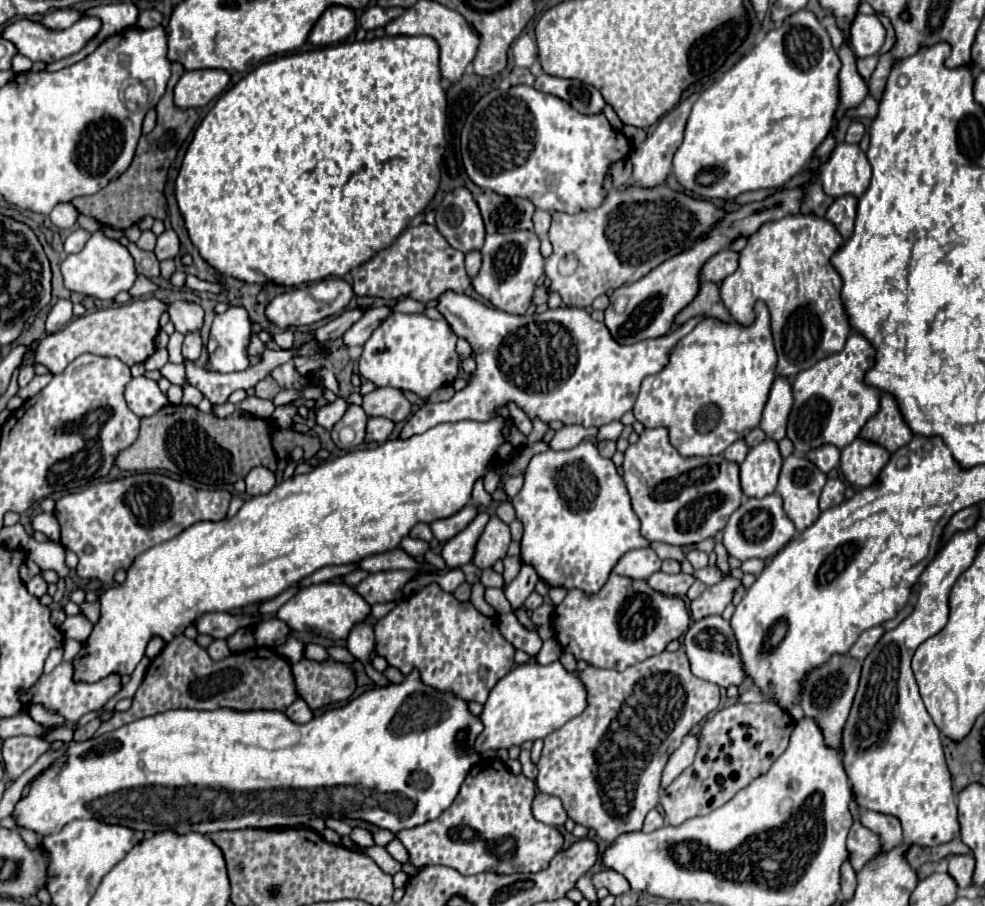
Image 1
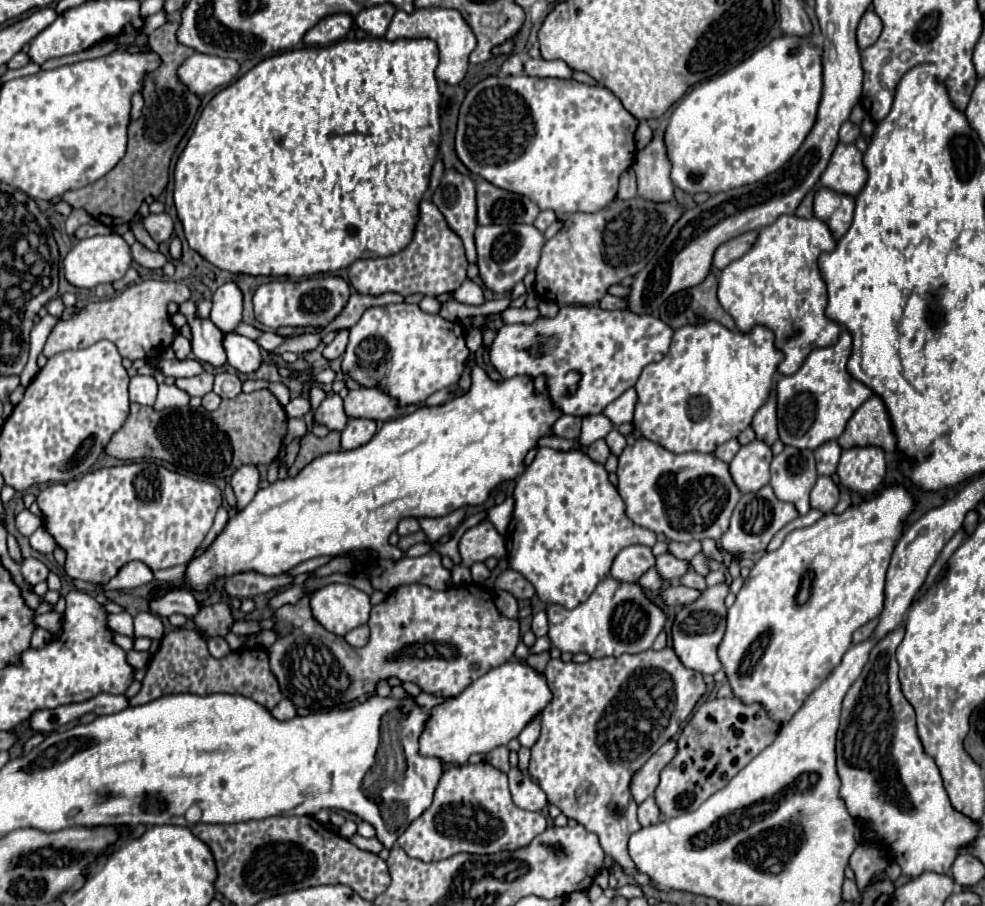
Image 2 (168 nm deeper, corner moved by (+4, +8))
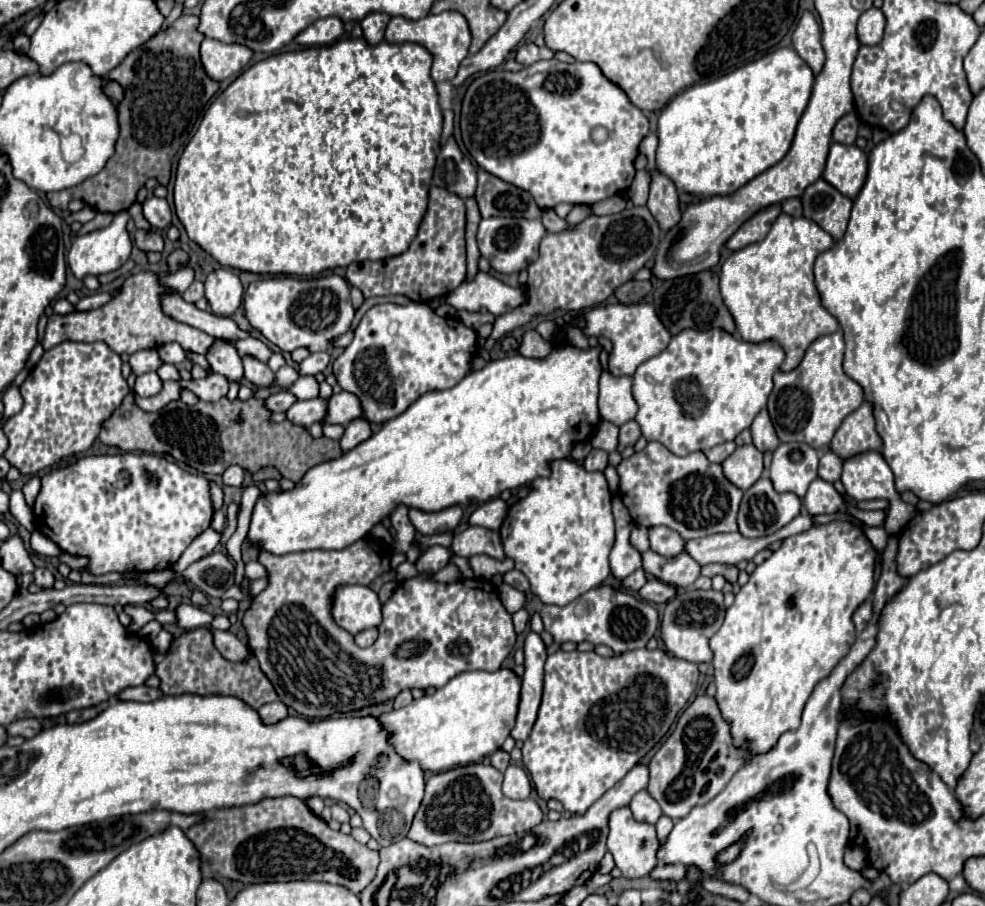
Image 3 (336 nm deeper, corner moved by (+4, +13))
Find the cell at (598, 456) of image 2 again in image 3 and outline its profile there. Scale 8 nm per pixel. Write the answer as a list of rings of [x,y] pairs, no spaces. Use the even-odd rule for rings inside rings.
[[[591,449],[591,453],[583,461],[583,467],[587,471],[603,471],[607,467],[607,453],[603,449]]]

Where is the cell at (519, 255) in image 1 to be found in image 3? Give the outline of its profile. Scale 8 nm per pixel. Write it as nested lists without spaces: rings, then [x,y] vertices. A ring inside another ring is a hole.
[[[489,217],[479,223],[477,231],[477,243],[479,251],[485,259],[489,259],[491,269],[497,273],[519,273],[529,267],[539,255],[539,241],[545,235],[545,227],[541,225],[539,219],[515,219],[515,217]]]

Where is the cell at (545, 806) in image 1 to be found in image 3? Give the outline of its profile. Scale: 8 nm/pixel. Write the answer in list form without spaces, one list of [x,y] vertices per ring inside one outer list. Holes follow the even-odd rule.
[[[509,765],[509,769],[505,771],[505,781],[503,781],[503,793],[509,799],[529,799],[533,787],[529,781],[529,775],[525,773],[525,769],[521,769],[519,765]]]

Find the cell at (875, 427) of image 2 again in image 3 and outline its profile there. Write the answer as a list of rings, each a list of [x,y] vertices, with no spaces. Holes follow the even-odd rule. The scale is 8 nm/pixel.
[[[863,401],[857,411],[847,415],[837,429],[833,441],[829,443],[831,451],[835,451],[841,459],[847,459],[855,453],[863,453],[869,449],[881,451],[883,441],[879,433],[875,431],[875,417],[873,417],[873,405],[869,401]]]

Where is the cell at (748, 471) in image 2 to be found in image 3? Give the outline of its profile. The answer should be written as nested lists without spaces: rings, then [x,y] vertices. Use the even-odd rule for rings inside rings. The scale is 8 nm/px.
[[[751,443],[737,447],[725,461],[723,461],[723,473],[725,477],[737,485],[741,491],[747,491],[751,485],[757,483],[757,479],[763,475],[763,453]]]

